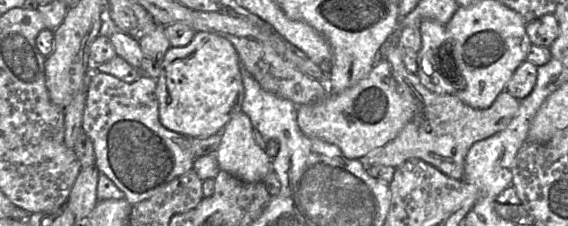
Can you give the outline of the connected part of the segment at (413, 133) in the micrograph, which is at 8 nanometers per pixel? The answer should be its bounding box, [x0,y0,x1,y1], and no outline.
[359,40,520,180]

